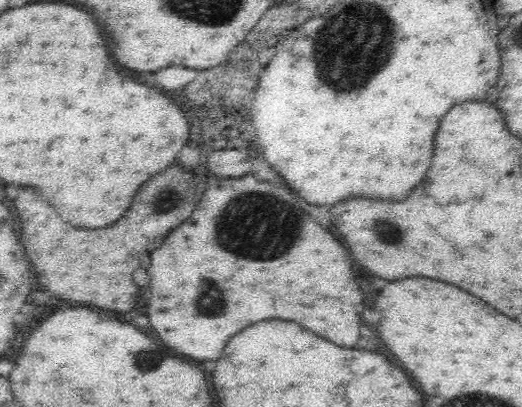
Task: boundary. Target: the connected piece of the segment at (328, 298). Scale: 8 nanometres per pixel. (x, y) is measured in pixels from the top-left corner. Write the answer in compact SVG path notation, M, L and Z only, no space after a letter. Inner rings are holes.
M252 173L240 178L209 175L206 181L207 188L196 210L190 214L192 220L182 222L176 230L172 230L166 236L166 242L170 240L172 246L170 250L172 256L164 256L158 250L156 252L158 256L148 266L150 292L166 294L166 296L152 294L148 298L150 326L156 330L160 340L172 350L190 356L194 360L218 360L222 356L226 342L234 334L238 334L240 330L258 320L280 318L280 320L298 322L300 326L312 330L316 336L326 338L338 346L352 348L358 342L360 336L358 330L362 326L354 310L354 306L362 302L362 292L352 278L350 256L346 248L334 238L334 234L330 234L326 228L314 222L302 208L290 202L292 194L288 190L276 188L274 184L256 178ZM204 276L214 278L214 288L202 288L200 282ZM208 298L210 298L208 306L202 306L202 300Z

